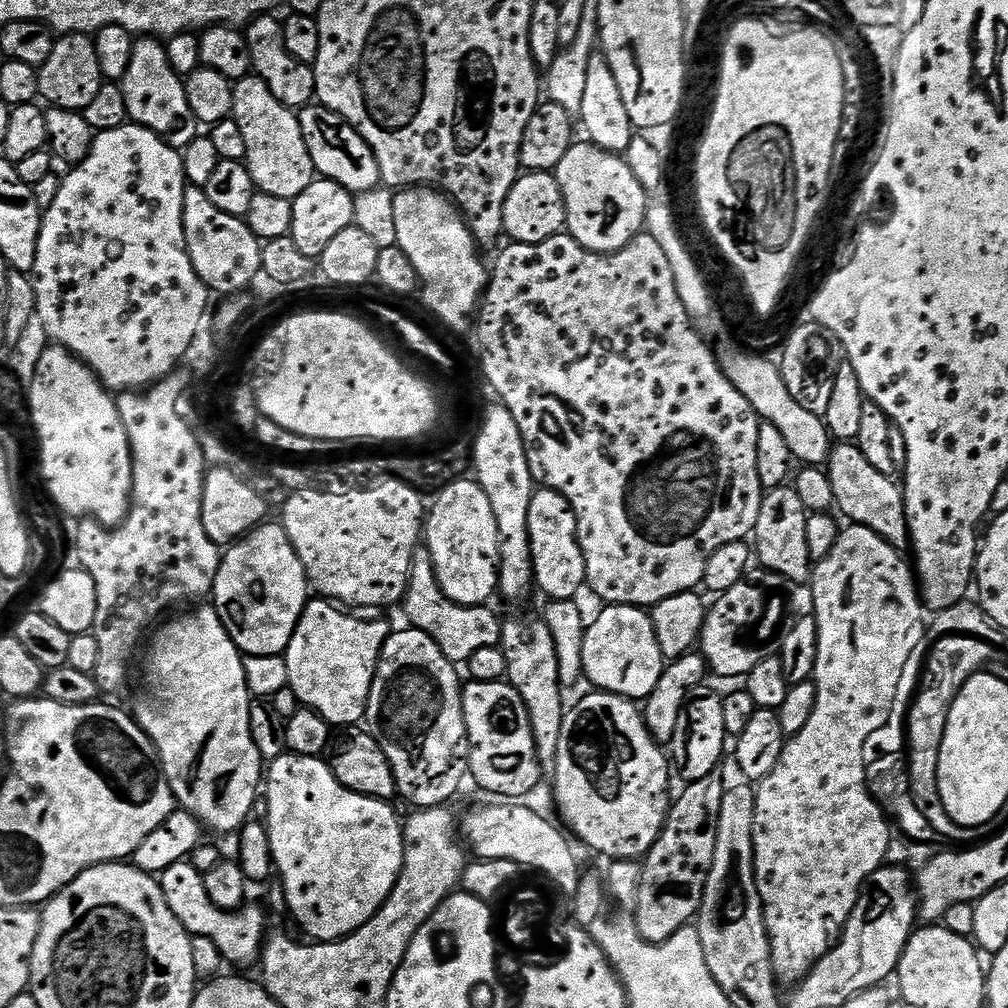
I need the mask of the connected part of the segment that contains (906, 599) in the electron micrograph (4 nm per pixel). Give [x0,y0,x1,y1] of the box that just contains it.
[754,523,926,986]

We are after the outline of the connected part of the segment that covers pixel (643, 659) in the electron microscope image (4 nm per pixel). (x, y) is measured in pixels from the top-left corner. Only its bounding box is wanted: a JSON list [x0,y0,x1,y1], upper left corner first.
[582,604,666,702]

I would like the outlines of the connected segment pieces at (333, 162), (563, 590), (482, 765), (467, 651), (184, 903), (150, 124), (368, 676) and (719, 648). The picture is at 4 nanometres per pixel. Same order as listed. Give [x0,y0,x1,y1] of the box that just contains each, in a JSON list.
[[298,102,381,194],[530,487,586,600],[463,680,542,798],[402,546,501,662],[159,862,266,964],[119,39,201,149],[283,598,390,726],[698,570,790,678]]

